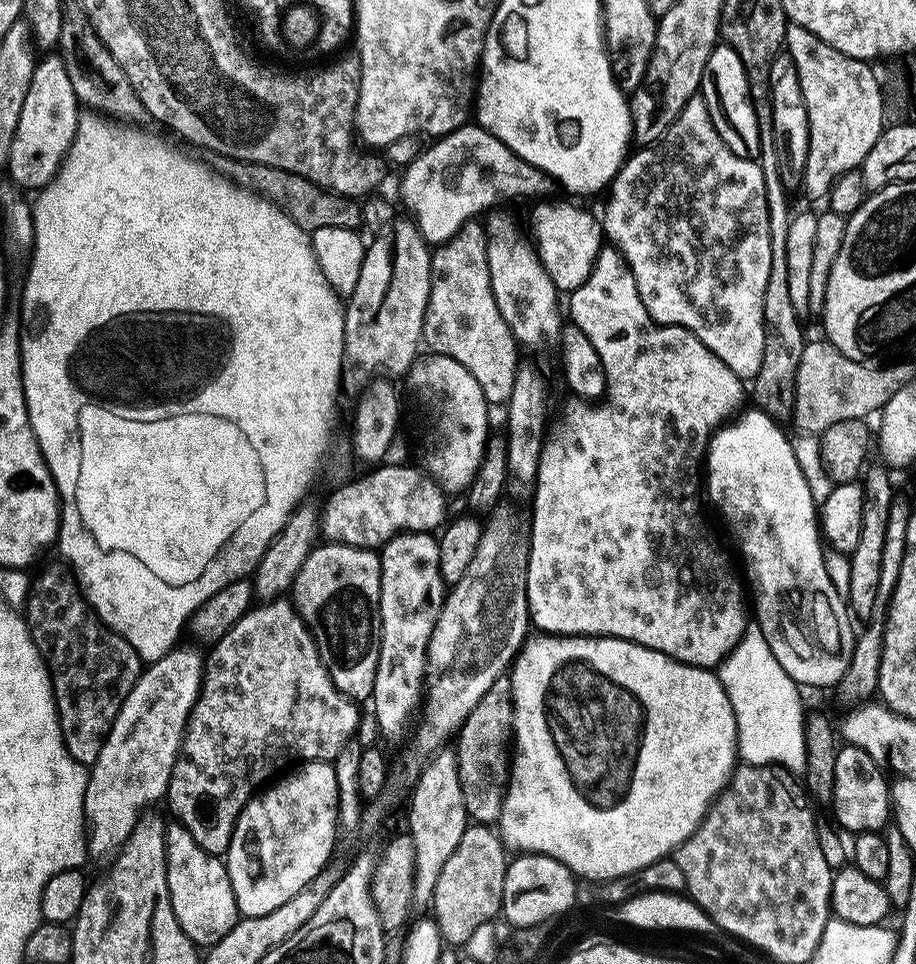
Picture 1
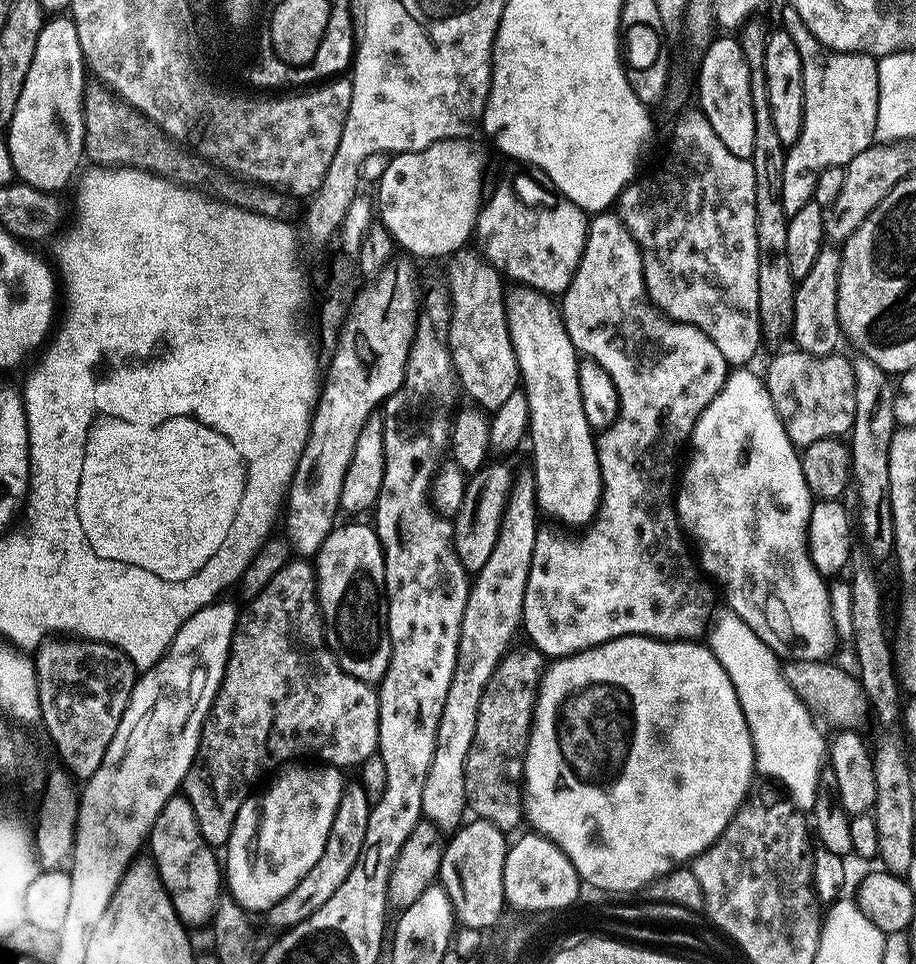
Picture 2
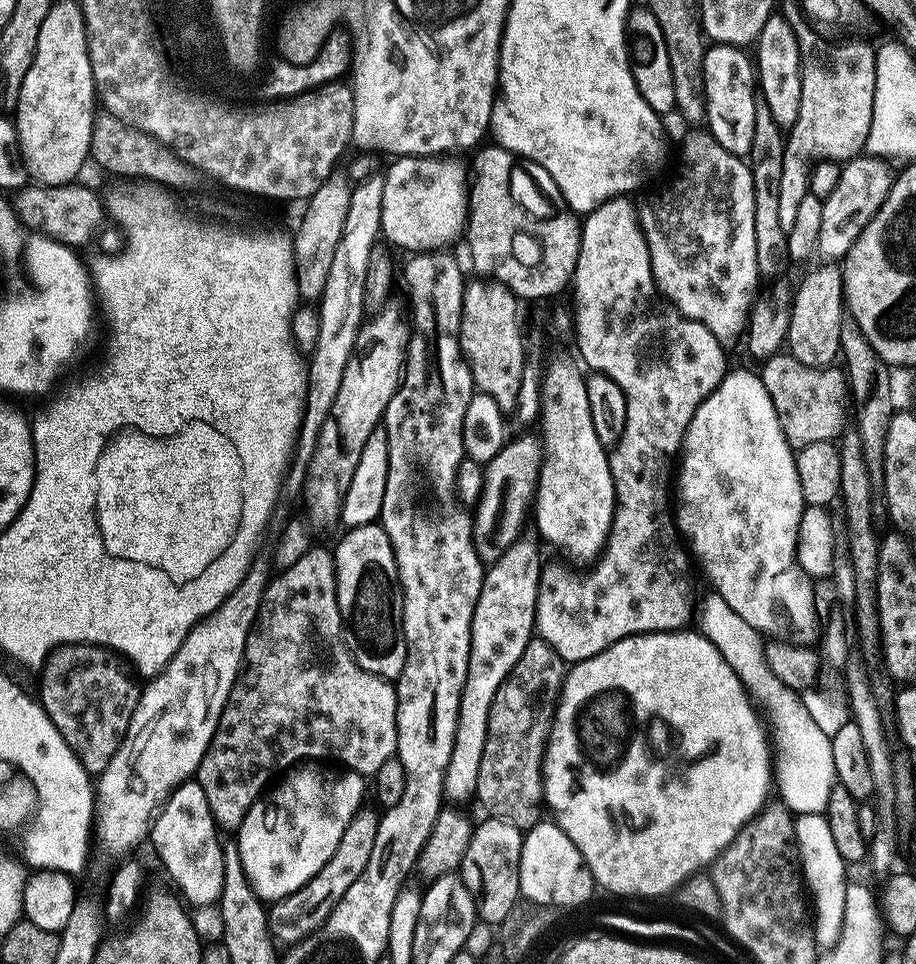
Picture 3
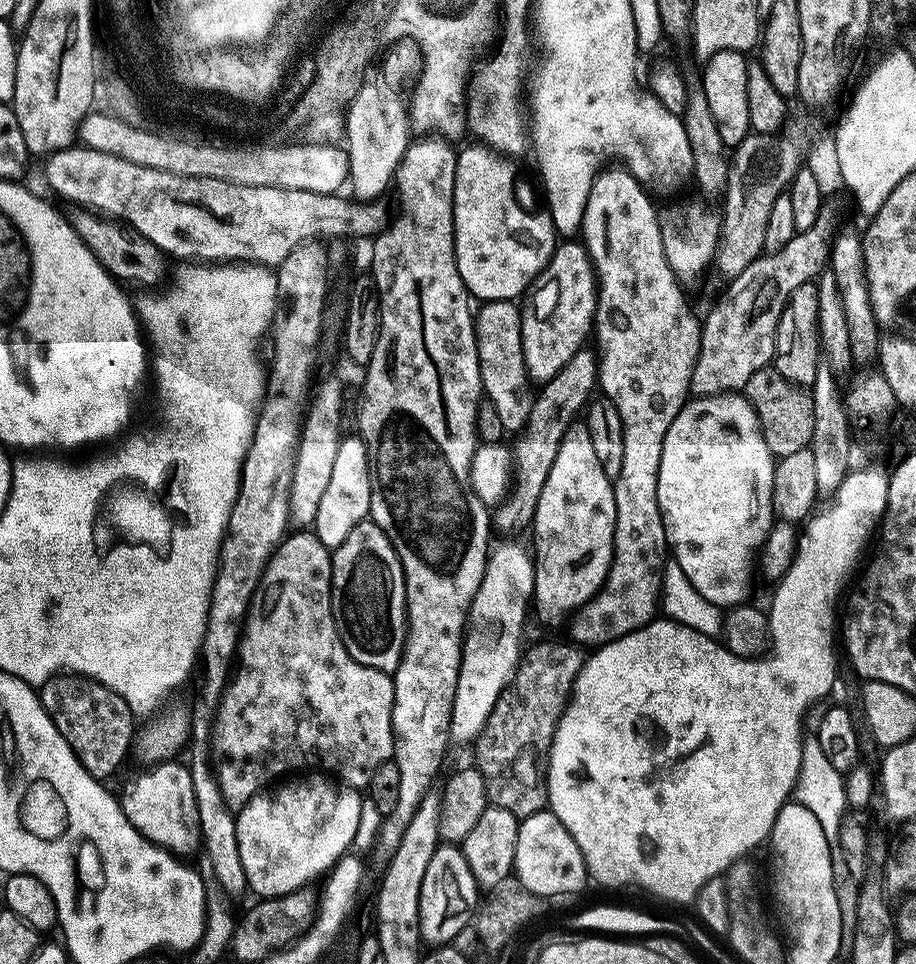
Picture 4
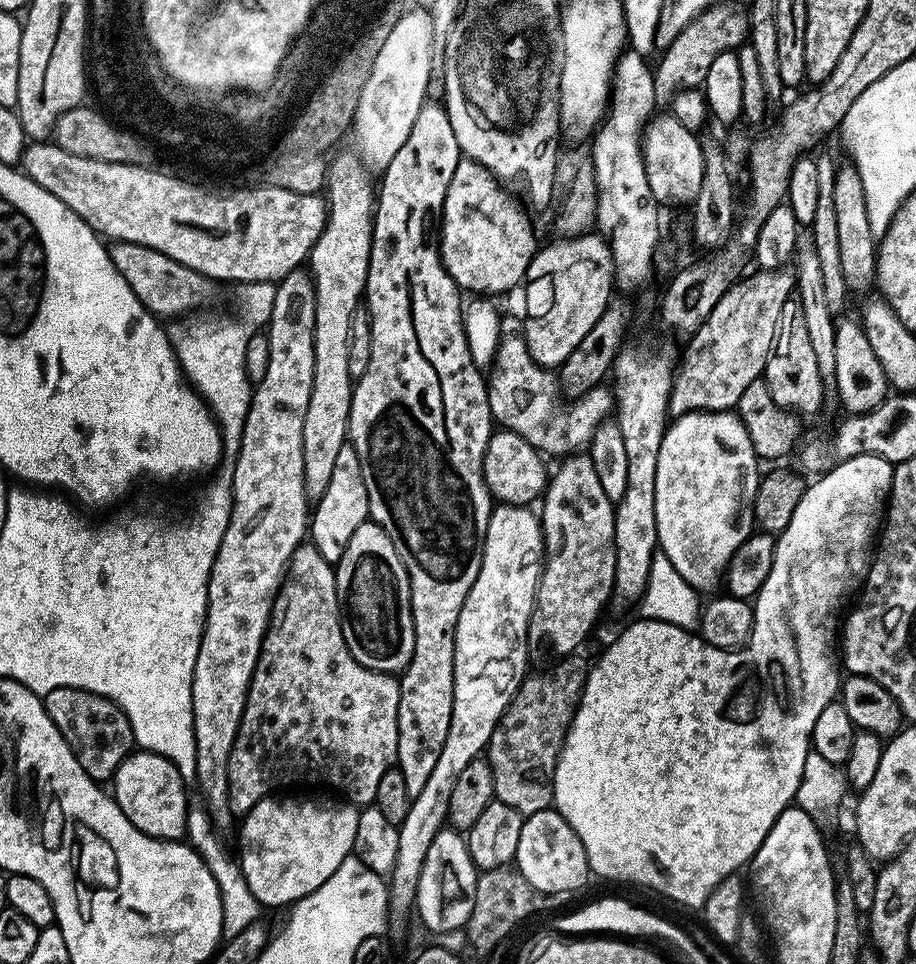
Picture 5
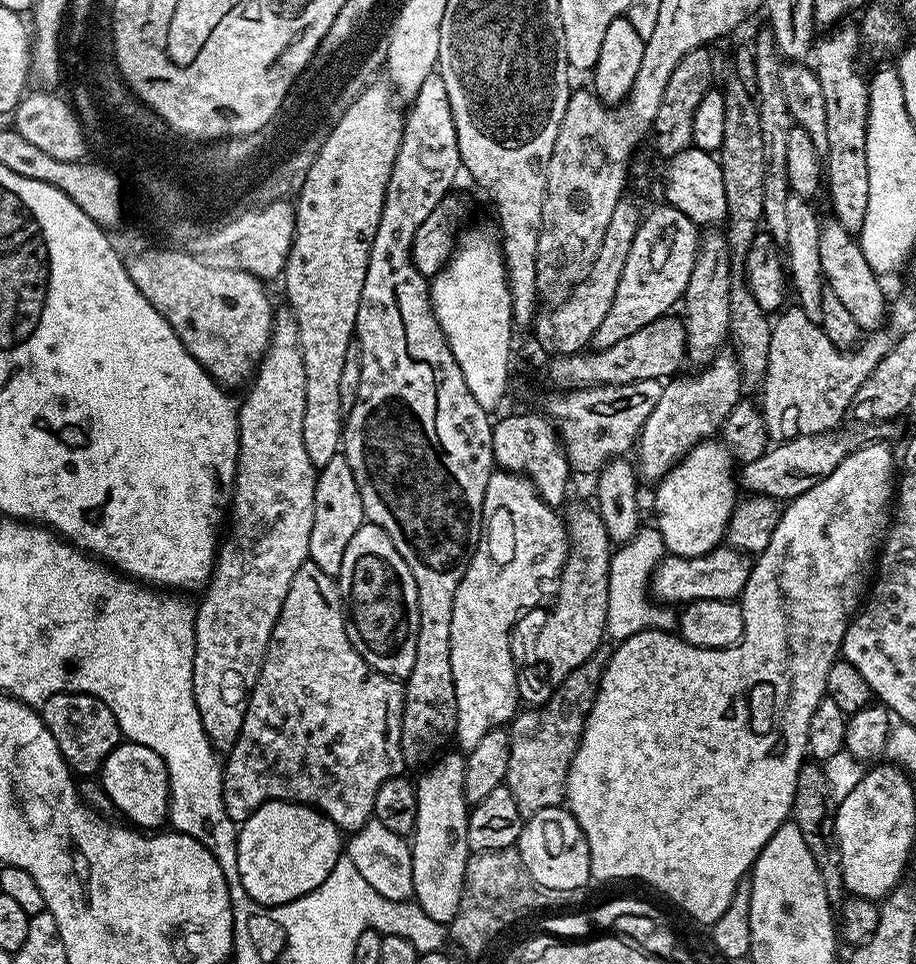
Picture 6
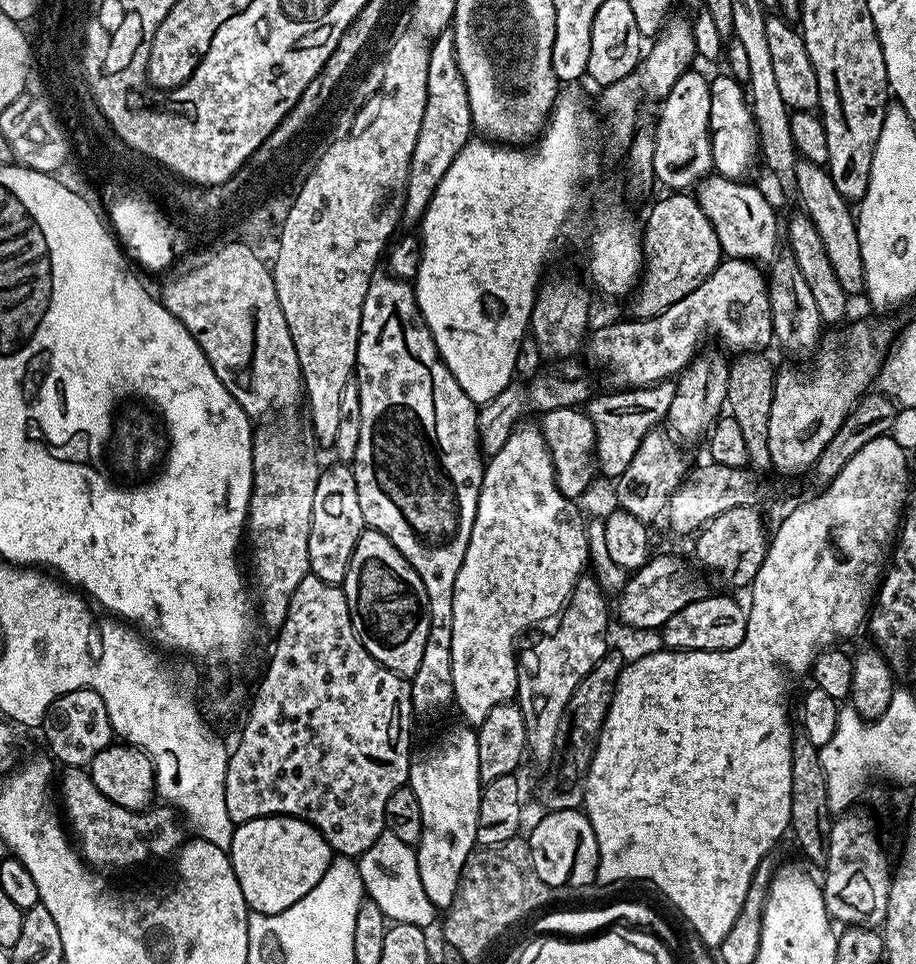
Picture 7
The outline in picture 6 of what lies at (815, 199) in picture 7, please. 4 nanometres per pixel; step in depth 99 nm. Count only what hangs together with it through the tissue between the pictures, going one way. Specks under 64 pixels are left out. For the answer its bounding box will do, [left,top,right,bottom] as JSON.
[818,218,889,333]

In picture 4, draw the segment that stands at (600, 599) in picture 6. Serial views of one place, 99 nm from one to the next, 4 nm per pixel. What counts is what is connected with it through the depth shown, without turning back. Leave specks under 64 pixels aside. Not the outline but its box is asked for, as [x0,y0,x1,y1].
[530,422,616,620]

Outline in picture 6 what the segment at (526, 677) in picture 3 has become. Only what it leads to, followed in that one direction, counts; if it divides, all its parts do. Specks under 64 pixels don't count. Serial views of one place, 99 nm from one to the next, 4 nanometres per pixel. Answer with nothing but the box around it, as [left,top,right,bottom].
[506,659,602,814]

